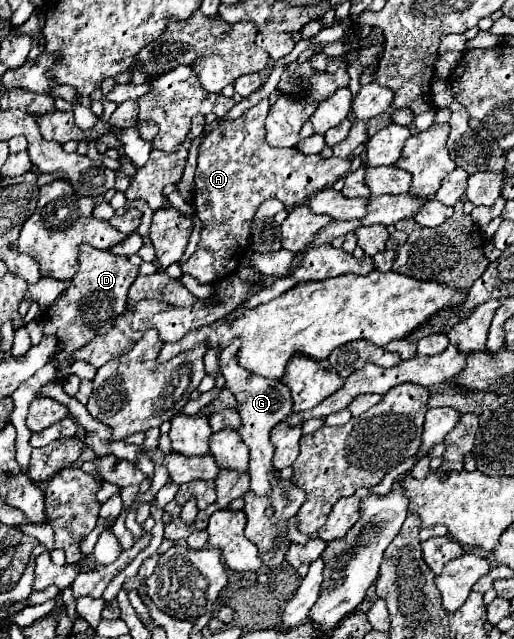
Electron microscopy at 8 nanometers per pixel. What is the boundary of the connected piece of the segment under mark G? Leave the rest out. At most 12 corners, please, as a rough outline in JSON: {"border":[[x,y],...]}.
{"border":[[240,339],[220,353],[250,449],[250,491],[270,493],[270,429],[292,413],[280,379],[238,363]]}

